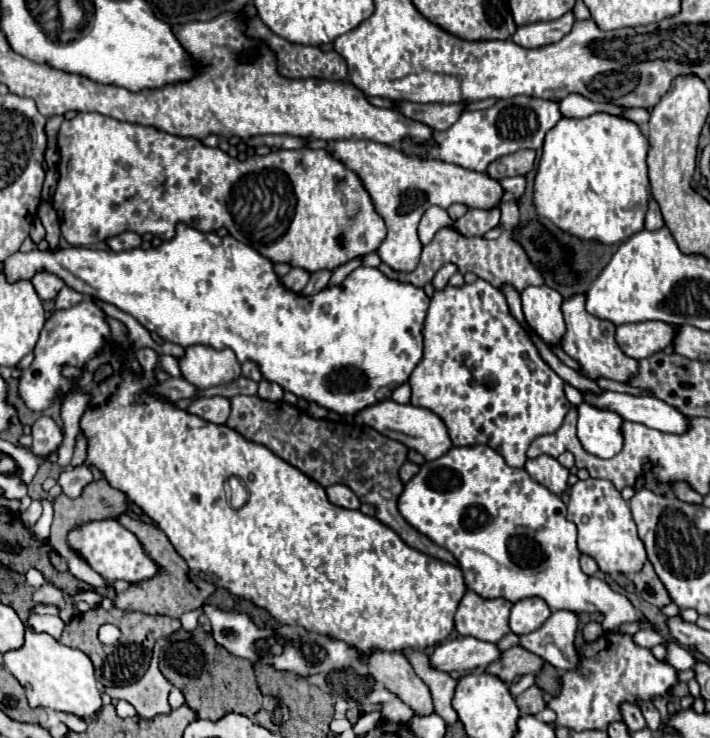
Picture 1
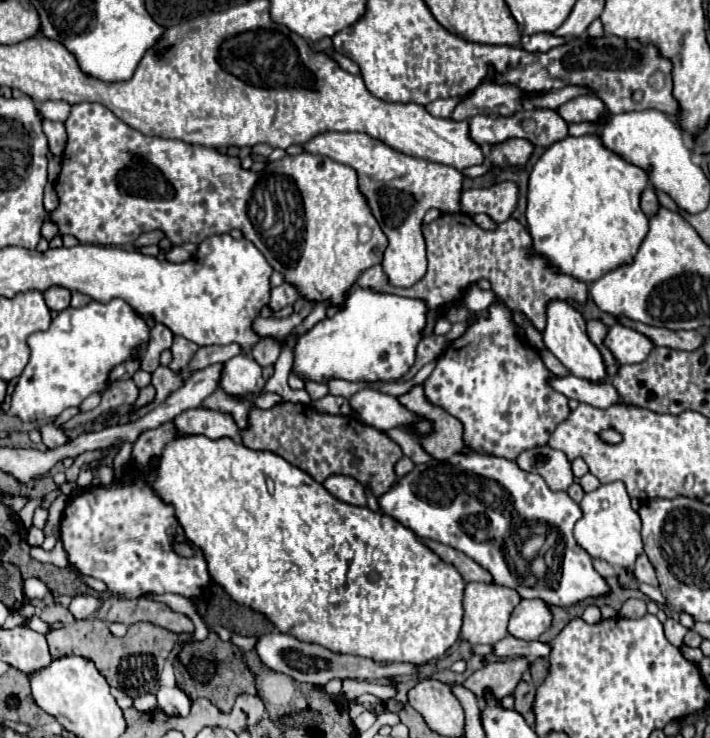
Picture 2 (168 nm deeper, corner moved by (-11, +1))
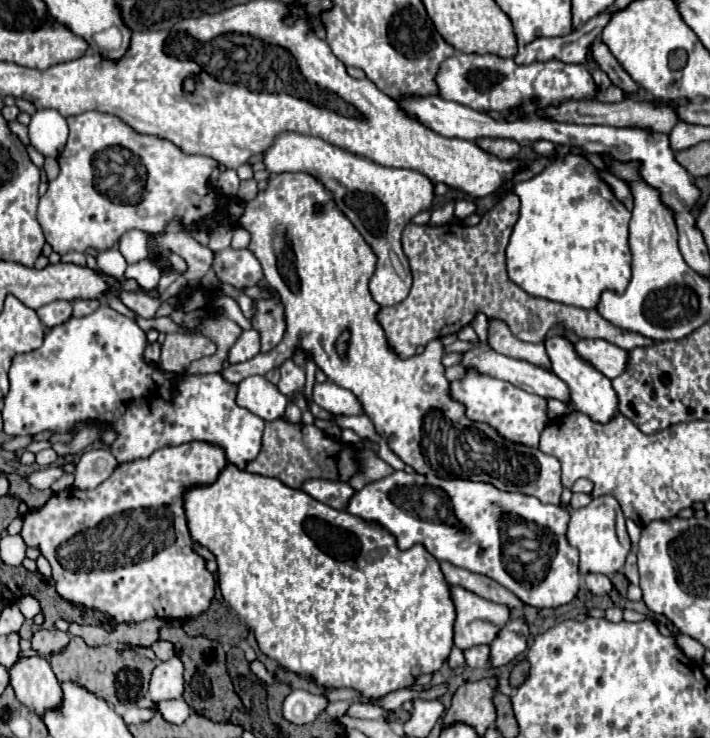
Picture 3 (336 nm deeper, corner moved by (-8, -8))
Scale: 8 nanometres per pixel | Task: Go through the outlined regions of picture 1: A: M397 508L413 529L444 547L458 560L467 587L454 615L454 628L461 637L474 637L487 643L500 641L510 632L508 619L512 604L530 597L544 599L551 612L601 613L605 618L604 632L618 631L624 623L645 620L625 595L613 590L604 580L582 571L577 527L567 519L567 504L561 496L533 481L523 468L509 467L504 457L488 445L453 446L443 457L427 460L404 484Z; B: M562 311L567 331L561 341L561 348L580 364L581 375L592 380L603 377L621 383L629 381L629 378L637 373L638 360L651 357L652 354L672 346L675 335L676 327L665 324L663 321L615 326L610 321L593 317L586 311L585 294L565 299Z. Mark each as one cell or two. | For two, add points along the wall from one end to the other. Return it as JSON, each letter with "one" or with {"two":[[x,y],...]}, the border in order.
{"A":{"two":[[467,590],[471,589],[486,598],[501,596],[512,603]]},"B":{"two":[[616,326],[614,339],[617,346],[625,355],[637,360]]}}

